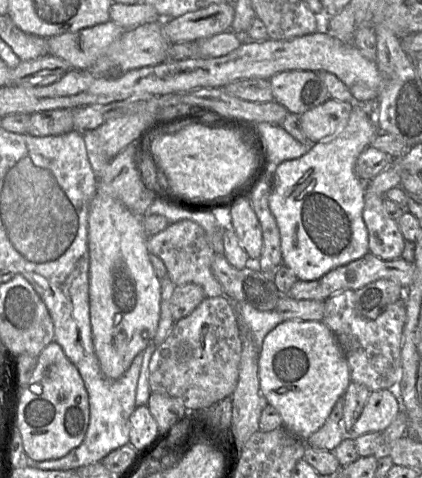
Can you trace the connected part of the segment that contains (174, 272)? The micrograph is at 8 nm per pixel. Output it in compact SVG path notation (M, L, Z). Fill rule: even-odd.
M191 220L170 223L167 228L148 237L149 253L158 256L167 268L167 274L175 286L188 283L199 285L205 296L219 297L224 295L220 282L212 272L212 261L216 255L203 228Z

